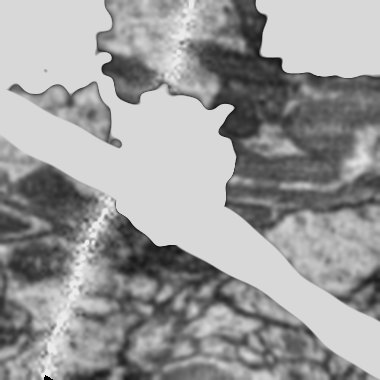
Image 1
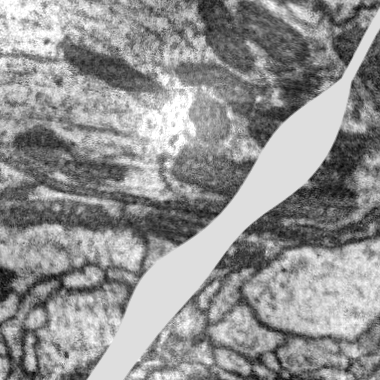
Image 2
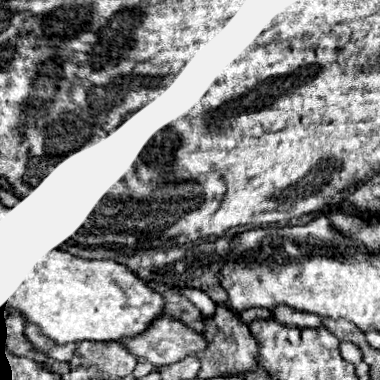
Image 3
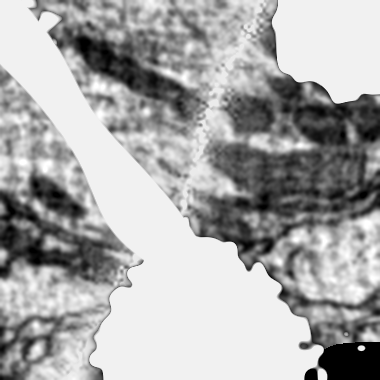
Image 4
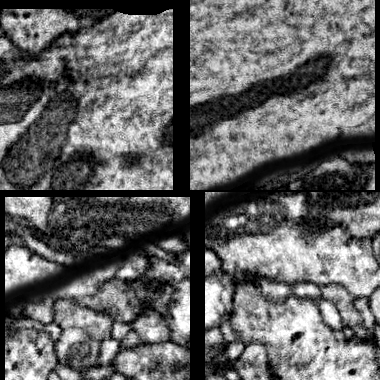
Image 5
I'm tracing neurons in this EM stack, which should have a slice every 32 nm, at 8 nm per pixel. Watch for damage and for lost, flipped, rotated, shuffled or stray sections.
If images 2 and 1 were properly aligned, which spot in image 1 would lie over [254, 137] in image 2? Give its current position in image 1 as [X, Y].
[286, 135]

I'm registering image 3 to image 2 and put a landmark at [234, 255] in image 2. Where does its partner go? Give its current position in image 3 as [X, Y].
[176, 272]

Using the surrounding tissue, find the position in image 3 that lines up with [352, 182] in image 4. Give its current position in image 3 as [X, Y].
[28, 184]

